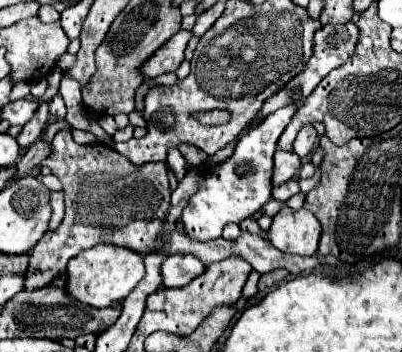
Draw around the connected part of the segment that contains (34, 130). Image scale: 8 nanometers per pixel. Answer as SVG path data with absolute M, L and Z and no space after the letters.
M43 101L43 103L39 103L33 119L23 125L23 131L17 135L17 143L21 147L33 145L41 137L41 133L45 129L45 123L47 123L47 117L49 117L49 103Z

